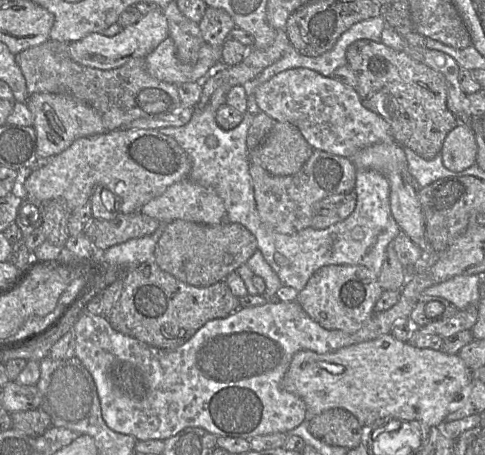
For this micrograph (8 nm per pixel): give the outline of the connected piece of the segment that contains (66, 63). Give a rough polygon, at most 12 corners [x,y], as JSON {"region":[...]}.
{"region":[[49,39],[16,55],[29,95],[71,95],[106,131],[183,108],[144,58],[103,70]]}

